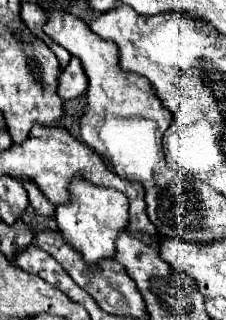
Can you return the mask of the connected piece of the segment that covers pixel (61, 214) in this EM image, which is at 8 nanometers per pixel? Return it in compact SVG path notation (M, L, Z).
M74 178L70 184L70 194L72 202L68 206L56 208L56 222L64 240L82 254L88 266L96 266L102 260L114 258L116 236L128 222L128 198L122 192L94 186L82 178Z

